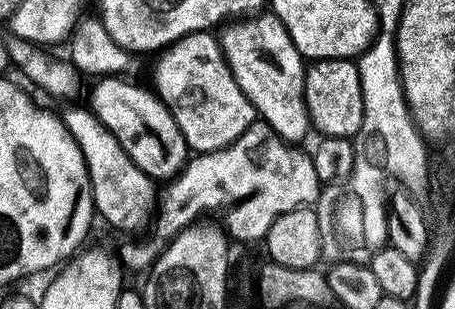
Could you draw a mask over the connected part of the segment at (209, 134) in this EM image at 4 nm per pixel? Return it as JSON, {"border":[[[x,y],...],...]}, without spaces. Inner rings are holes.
{"border":[[[204,31],[184,35],[158,54],[159,62],[155,65],[154,92],[173,115],[177,127],[187,141],[188,150],[196,154],[212,153],[227,148],[257,121],[257,114],[251,106],[250,99],[243,94],[237,79],[231,74],[231,68],[227,66],[223,57],[223,46],[217,40],[216,34],[215,37],[213,34],[215,33]]]}

